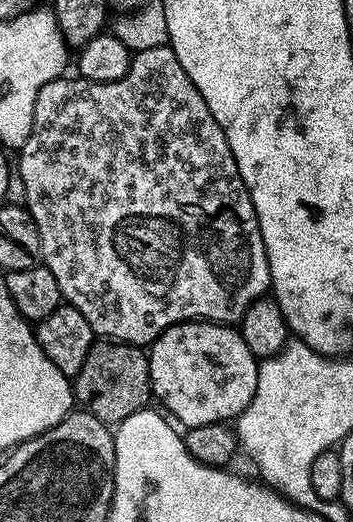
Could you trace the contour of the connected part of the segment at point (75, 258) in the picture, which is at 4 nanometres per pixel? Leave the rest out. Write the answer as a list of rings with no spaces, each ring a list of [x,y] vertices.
[[[171,46],[155,47],[154,49],[142,49],[135,52],[132,56],[132,64],[126,73],[126,77],[122,77],[118,81],[110,81],[109,83],[95,83],[89,79],[79,77],[61,77],[50,81],[38,93],[38,101],[34,105],[34,125],[32,126],[32,136],[26,141],[24,147],[19,148],[20,155],[20,183],[24,186],[23,202],[28,208],[28,212],[34,217],[34,221],[38,225],[38,237],[40,238],[40,258],[43,266],[50,269],[50,273],[54,273],[54,277],[58,281],[58,289],[61,296],[66,300],[67,306],[78,309],[78,313],[82,313],[82,317],[86,317],[86,321],[91,325],[93,332],[97,336],[103,337],[108,341],[118,343],[130,343],[133,345],[151,345],[152,342],[159,337],[163,331],[185,321],[211,321],[214,323],[223,323],[225,325],[235,324],[246,313],[246,309],[254,302],[255,299],[263,299],[269,294],[272,278],[270,277],[270,269],[268,268],[268,258],[266,257],[266,249],[262,241],[262,233],[258,225],[258,217],[256,210],[252,204],[252,198],[248,192],[248,187],[242,181],[242,177],[238,173],[238,165],[234,161],[234,153],[230,153],[230,145],[226,141],[226,137],[222,133],[222,129],[218,125],[218,121],[214,121],[214,117],[210,113],[210,109],[206,105],[206,101],[202,97],[202,93],[198,93],[198,89],[194,85],[194,81],[190,81],[190,77],[186,77],[186,69],[182,69],[182,61],[178,61],[178,57],[173,53]]]

